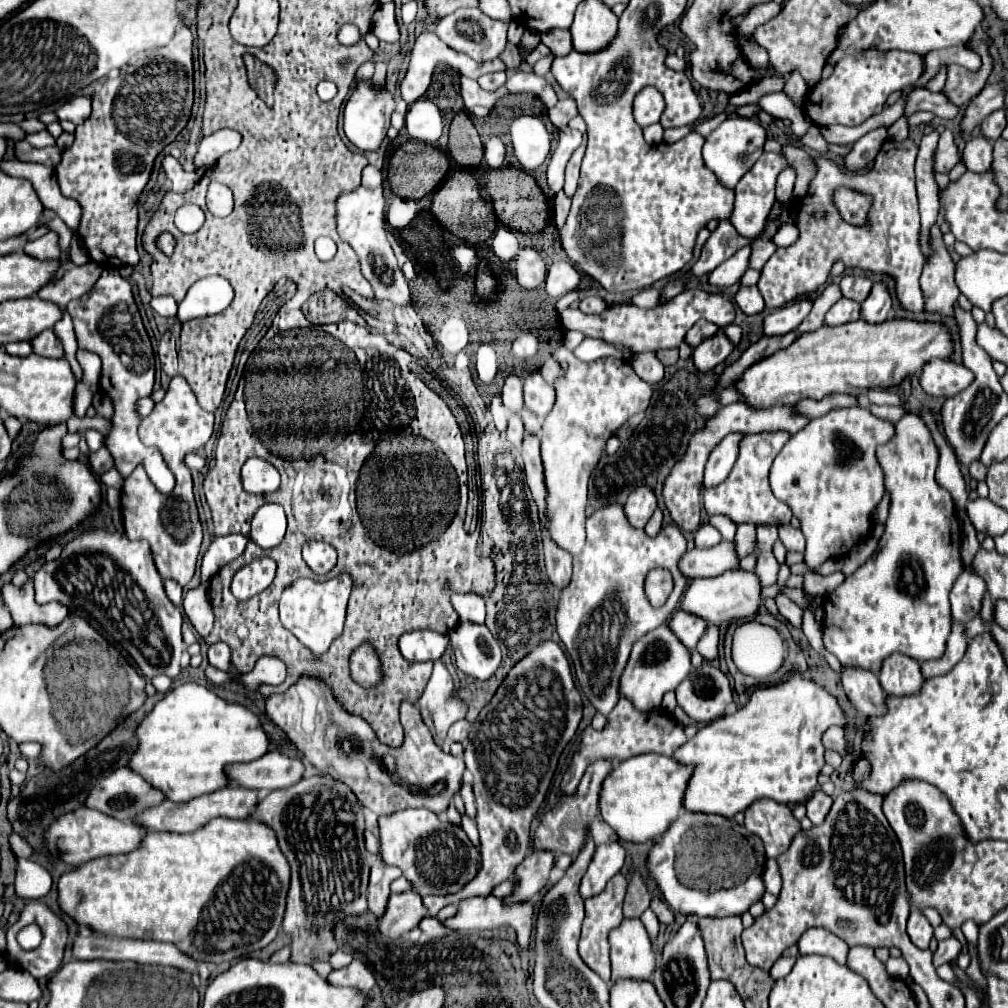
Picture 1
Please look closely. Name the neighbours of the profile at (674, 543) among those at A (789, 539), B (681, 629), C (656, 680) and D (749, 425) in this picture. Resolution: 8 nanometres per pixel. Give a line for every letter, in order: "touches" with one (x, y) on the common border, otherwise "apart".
A: apart
B: touches (671, 616)
C: touches (630, 653)
D: touches (679, 527)

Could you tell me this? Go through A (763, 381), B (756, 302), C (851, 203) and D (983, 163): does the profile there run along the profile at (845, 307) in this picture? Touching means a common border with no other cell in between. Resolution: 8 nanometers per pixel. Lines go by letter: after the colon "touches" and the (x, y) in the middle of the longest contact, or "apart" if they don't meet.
A: touches (843, 322)
B: apart
C: apart
D: apart

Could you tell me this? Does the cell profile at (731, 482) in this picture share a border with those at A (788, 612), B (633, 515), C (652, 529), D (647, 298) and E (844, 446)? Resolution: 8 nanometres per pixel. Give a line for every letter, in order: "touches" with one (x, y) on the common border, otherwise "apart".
A: apart
B: apart
C: apart
D: apart
E: touches (769, 482)

